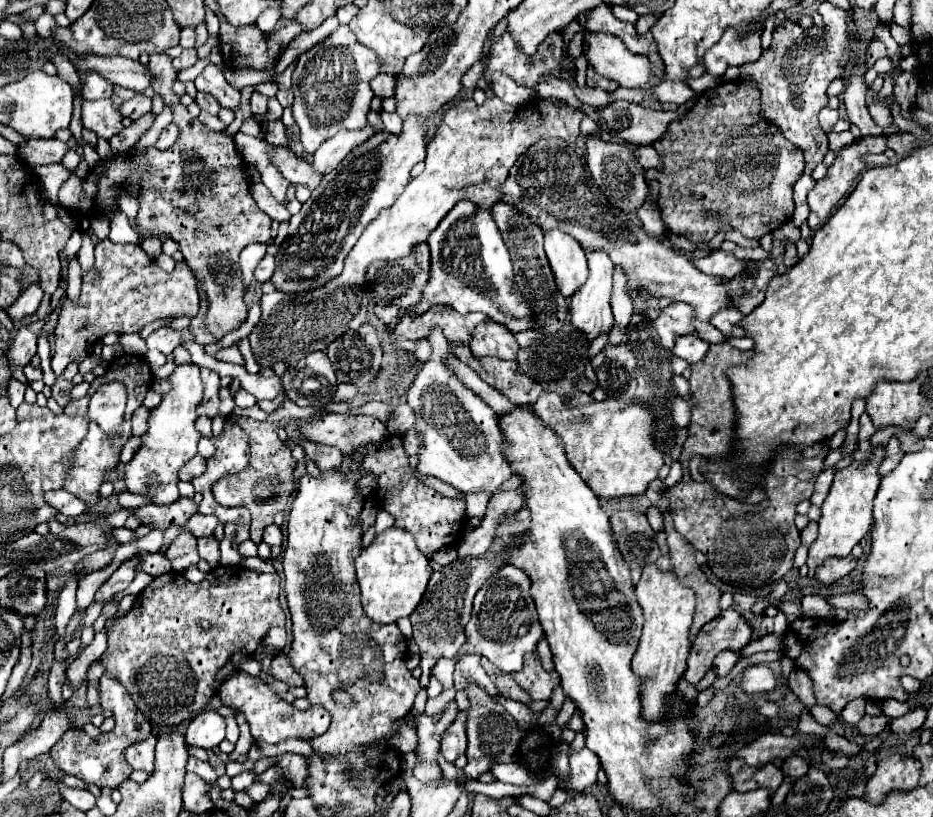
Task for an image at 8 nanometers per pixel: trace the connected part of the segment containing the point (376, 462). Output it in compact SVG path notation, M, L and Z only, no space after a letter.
M389 436L379 450L371 452L369 456L363 458L365 472L371 472L377 478L379 486L379 498L385 502L381 504L383 510L387 510L395 518L395 528L407 530L413 534L417 548L431 558L439 548L443 546L453 546L459 542L461 530L463 530L463 520L465 520L465 502L463 500L453 500L445 498L433 488L425 486L421 480L417 480L409 468L409 460L405 454L405 448L401 444L401 438Z

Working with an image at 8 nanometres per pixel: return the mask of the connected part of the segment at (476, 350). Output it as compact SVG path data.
M489 319L473 330L469 346L477 358L497 356L501 360L515 360L520 348L513 333Z

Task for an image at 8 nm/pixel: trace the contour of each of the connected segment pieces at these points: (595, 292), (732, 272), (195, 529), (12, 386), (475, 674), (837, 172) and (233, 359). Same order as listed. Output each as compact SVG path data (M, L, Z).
M587 254L589 258L589 278L585 282L585 286L581 286L581 290L577 290L577 294L573 294L571 298L571 326L573 330L585 334L587 342L595 340L597 336L611 332L613 328L613 314L611 314L611 306L609 306L609 296L611 296L611 284L613 284L613 262L609 262L607 254Z
M715 250L705 258L693 260L693 264L697 266L697 270L723 280L733 280L745 268L743 260L737 260L731 252L723 252L723 250Z
M193 514L189 518L189 522L183 526L183 530L189 530L193 534L193 538L203 538L203 536L211 536L215 532L219 524L217 516L203 516L203 514Z
M11 380L9 382L9 400L11 400L11 404L13 404L13 408L19 408L19 404L23 402L23 394L25 394L25 384L21 384L19 380Z
M461 656L457 666L455 666L455 688L463 690L469 684L477 684L483 688L491 698L499 698L499 690L479 664L479 656Z
M861 136L859 140L855 140L851 146L847 146L847 148L843 148L839 154L837 154L837 158L835 158L835 162L829 166L829 170L827 170L827 176L823 178L823 180L819 180L817 184L815 184L815 188L809 192L809 208L811 208L811 214L809 214L809 226L811 226L811 230L819 230L829 218L831 218L831 214L833 214L833 208L839 204L839 200L843 200L843 196L849 192L849 188L853 186L853 182L855 182L855 178L857 178L857 174L861 174L867 166L865 166L865 162L861 160L863 156L867 156L867 154L883 154L887 150L887 140L885 140L885 136Z
M237 345L223 348L219 350L214 356L219 361L245 365L244 357L240 353Z

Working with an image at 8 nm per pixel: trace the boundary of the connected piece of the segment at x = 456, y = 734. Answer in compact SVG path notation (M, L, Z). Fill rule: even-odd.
M459 712L453 726L443 734L441 740L441 752L449 762L455 762L461 754L467 750L467 732L465 732L465 722L467 722L467 712Z

